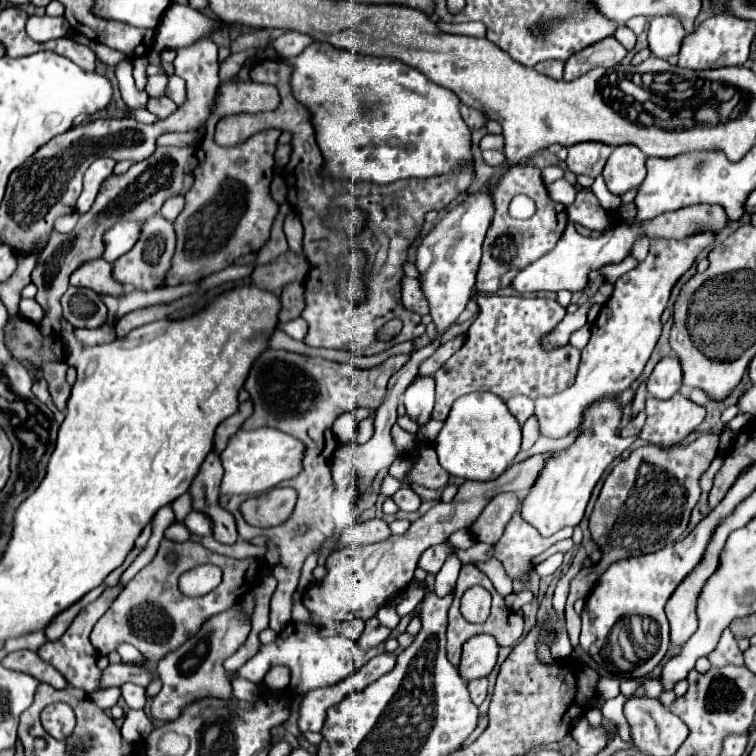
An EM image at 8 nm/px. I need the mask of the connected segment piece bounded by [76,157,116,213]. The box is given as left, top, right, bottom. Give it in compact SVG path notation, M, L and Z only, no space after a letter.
M100 157L88 167L88 171L84 173L84 191L82 191L82 195L78 197L78 203L76 203L78 213L86 213L92 207L92 203L94 203L98 191L100 191L100 185L112 175L114 165L116 165L114 159Z

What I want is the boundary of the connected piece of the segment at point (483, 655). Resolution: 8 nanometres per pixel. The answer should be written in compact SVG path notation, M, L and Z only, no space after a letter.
M478 635L466 641L458 665L458 673L464 681L488 677L496 665L498 643L490 635Z

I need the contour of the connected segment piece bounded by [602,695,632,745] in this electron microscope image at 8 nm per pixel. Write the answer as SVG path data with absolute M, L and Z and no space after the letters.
M618 695L618 697L614 697L614 699L608 699L608 701L604 703L604 707L602 707L602 715L616 727L618 735L622 737L622 741L630 745L630 743L632 743L632 739L630 739L630 727L628 727L628 721L626 721L624 713L622 713L624 699L626 699L624 695Z

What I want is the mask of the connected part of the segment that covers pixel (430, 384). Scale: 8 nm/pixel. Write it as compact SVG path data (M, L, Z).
M432 377L414 379L404 393L404 405L406 415L412 421L416 421L418 427L426 425L432 419L434 409L434 379Z

